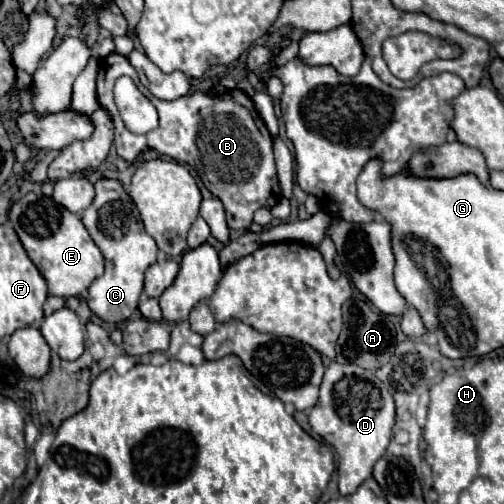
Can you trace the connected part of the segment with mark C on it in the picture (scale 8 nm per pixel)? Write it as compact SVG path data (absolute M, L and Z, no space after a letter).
M98 180L96 198L80 218L90 232L94 244L100 248L106 260L106 272L88 288L88 306L104 322L124 322L136 308L144 286L144 272L158 258L158 246L152 236L146 234L130 196L124 192L118 180Z

